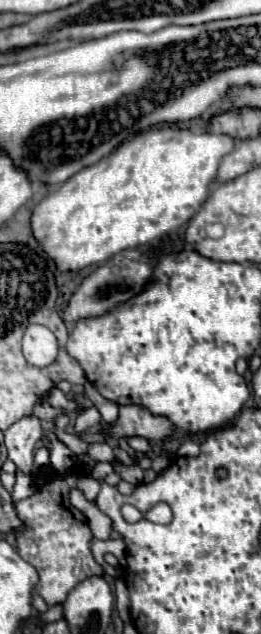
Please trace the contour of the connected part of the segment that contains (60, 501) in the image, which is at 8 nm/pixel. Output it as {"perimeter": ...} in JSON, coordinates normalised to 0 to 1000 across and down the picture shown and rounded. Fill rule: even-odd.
{"perimeter":[[[272,748],[264,754],[157,754],[126,782],[65,792],[73,817],[96,823],[96,836],[65,839],[65,868],[149,905],[134,934],[188,953],[241,953],[257,937],[318,915],[349,909],[395,909],[395,896],[356,883],[341,852],[356,849],[333,817],[264,795],[264,770],[318,773],[333,789],[364,789],[379,776],[379,757],[326,748]]]}

